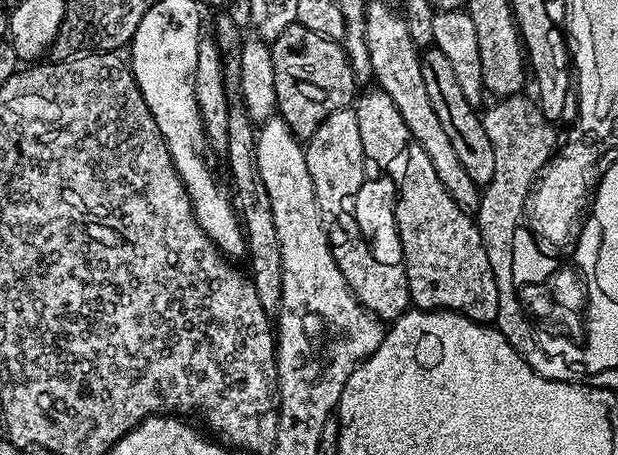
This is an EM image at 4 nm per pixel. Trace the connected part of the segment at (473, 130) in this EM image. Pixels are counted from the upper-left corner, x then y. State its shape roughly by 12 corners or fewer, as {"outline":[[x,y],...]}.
{"outline":[[421,53],[423,83],[456,157],[478,187],[495,150],[447,55]]}

